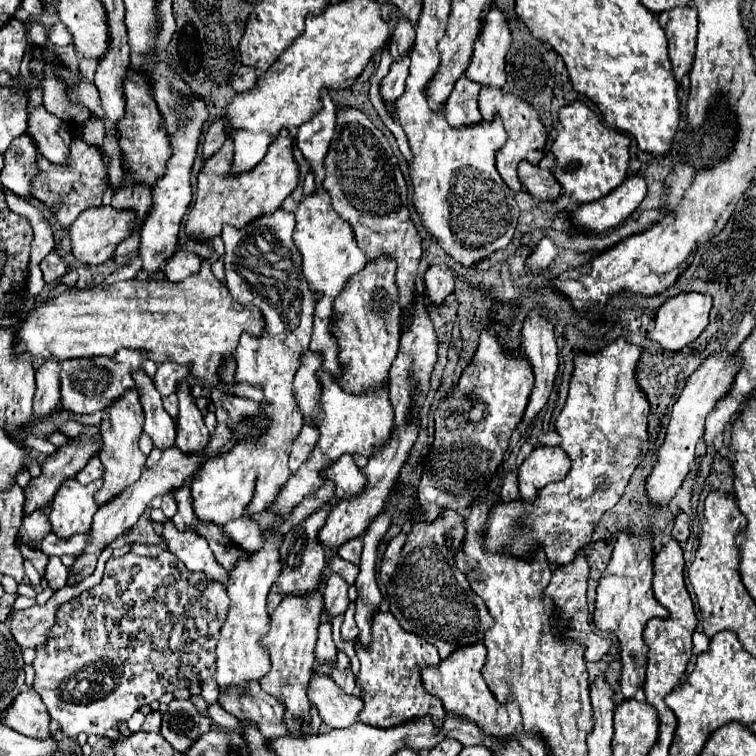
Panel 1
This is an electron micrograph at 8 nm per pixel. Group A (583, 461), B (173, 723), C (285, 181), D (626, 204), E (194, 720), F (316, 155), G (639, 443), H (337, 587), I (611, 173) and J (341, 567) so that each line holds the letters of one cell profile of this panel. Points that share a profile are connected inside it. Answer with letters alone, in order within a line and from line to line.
A G
B E
C
D
F
H
I
J

